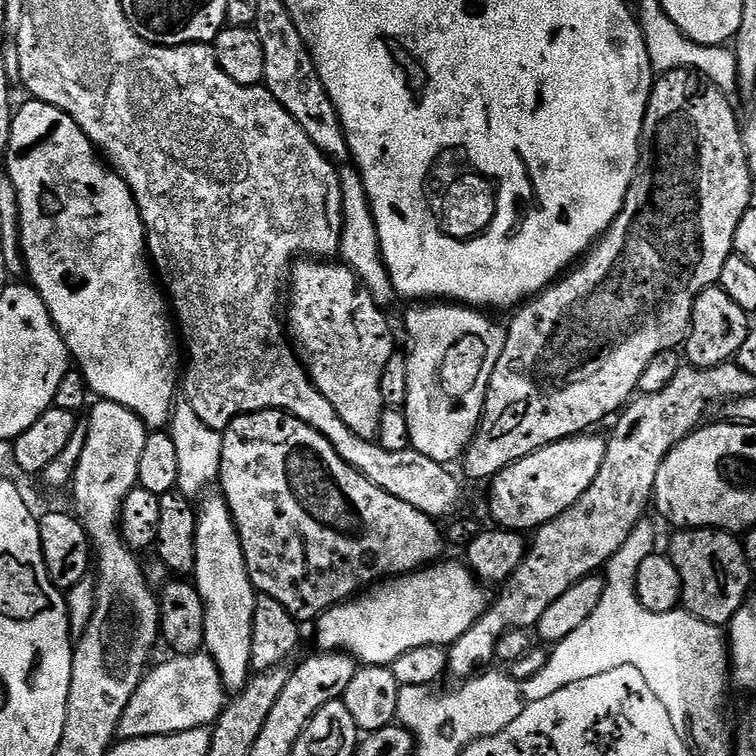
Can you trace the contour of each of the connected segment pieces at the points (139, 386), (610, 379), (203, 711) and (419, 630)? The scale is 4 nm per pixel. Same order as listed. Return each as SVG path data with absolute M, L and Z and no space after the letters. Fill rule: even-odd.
M28 98L25 101L21 108L19 105L15 109L12 118L6 171L8 177L14 182L14 190L18 194L20 250L24 253L27 279L30 281L31 287L35 288L36 293L42 298L42 302L46 302L46 306L50 310L50 318L56 324L56 329L62 334L75 367L83 374L84 381L88 384L88 392L92 394L97 392L95 395L101 400L109 400L118 406L126 406L126 410L134 413L149 429L163 429L172 419L172 410L178 399L178 368L176 372L176 360L172 357L174 320L170 315L169 301L166 299L165 293L158 287L157 281L150 271L150 260L146 255L144 223L140 217L134 194L128 183L105 163L96 145L80 129L78 122L74 122L74 118L70 118L70 114L41 100Z
M676 68L673 72L665 72L653 83L652 96L648 100L646 118L642 126L638 166L618 218L614 218L612 225L592 245L582 262L565 272L559 280L549 284L537 296L524 301L511 313L512 325L510 323L507 325L508 337L502 354L498 358L498 366L494 366L494 374L488 383L484 413L480 416L480 427L477 428L476 435L472 437L472 442L462 457L464 472L470 479L491 481L492 477L497 476L503 468L526 458L532 452L537 452L548 444L556 444L560 440L587 433L595 429L592 427L602 423L607 416L615 417L637 395L642 370L650 366L654 354L679 349L687 341L688 329L692 327L694 302L707 288L713 287L719 281L722 266L726 266L726 258L734 252L738 222L742 222L742 214L746 214L746 210L753 203L754 178L748 169L742 124L739 119L736 121L736 112L728 100L731 99L715 84L686 68Z
M201 650L189 656L173 655L168 659L172 660L157 668L155 665L145 675L138 690L134 690L134 698L126 702L126 710L122 710L122 718L116 730L117 741L169 736L211 726L223 712L226 703L224 683L216 663L207 651Z
M433 562L417 571L385 579L361 591L355 598L349 598L343 604L335 604L326 609L314 624L317 644L315 647L321 652L347 652L364 666L390 666L399 656L406 654L406 650L435 644L447 646L462 638L462 634L470 630L470 626L490 603L490 596L484 591L485 585L477 579L467 563L444 565L444 562Z

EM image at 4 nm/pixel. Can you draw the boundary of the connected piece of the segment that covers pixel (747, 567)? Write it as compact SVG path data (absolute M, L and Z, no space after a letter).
M685 528L673 531L672 541L666 548L667 555L672 557L678 570L678 578L682 578L683 611L694 614L706 622L724 626L731 621L732 615L749 599L748 587L752 584L753 565L748 562L745 545L735 540L733 533L719 528Z

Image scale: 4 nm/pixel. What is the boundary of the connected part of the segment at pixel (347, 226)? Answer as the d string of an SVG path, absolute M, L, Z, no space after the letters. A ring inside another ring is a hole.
M344 166L339 169L340 189L342 190L342 214L344 215L344 229L340 239L340 251L343 263L351 268L352 273L364 283L370 290L374 302L381 306L388 306L391 300L397 299L394 286L390 282L390 274L384 265L384 259L380 256L380 243L378 242L378 230L374 222L372 207L366 194L366 186L362 182L360 173L355 167Z

